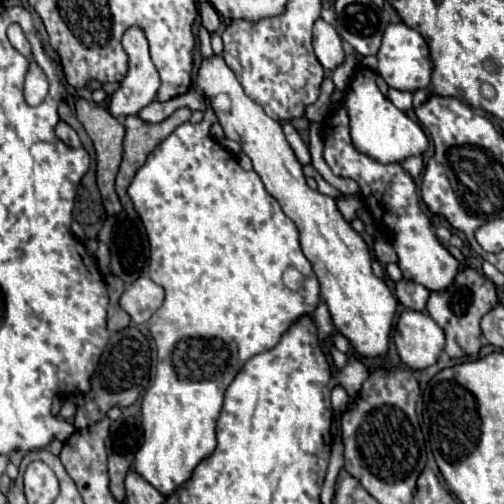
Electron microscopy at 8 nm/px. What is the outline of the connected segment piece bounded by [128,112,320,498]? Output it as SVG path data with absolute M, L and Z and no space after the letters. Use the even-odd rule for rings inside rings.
M206 112L200 124L180 124L154 148L128 188L150 242L148 274L166 290L164 304L148 322L156 340L157 366L154 380L142 398L144 444L134 458L132 470L166 498L182 488L190 480L194 466L214 452L216 418L222 410L224 392L244 362L274 348L282 334L300 316L312 316L320 302L318 278L302 254L298 228L266 192L260 176L242 170L212 140L212 120L214 112ZM286 268L296 268L302 274L300 290L284 286L282 274Z

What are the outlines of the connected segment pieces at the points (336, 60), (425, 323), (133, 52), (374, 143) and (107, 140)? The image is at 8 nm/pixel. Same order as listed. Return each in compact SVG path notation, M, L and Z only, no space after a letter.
M318 18L314 22L314 54L326 70L334 70L344 62L342 40L332 24Z
M404 310L396 324L394 344L408 368L424 370L436 364L444 348L444 332L428 314Z
M136 26L122 36L122 46L130 58L130 68L120 88L110 98L110 112L114 116L132 116L148 106L160 88L160 76L148 54L148 40Z
M362 68L354 74L354 80L344 96L344 106L350 118L350 136L352 144L358 152L374 158L382 164L402 162L410 156L420 156L428 150L428 138L424 130L410 120L402 110L398 110L376 86L374 72L370 68Z
M82 98L76 102L76 116L86 128L96 148L98 156L96 178L100 194L116 194L114 178L122 162L122 140L124 140L122 124L106 108L88 104Z

